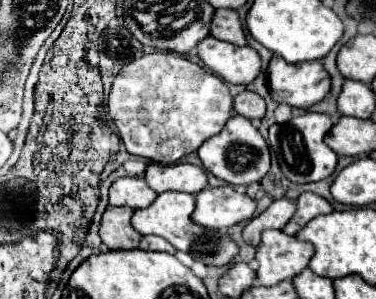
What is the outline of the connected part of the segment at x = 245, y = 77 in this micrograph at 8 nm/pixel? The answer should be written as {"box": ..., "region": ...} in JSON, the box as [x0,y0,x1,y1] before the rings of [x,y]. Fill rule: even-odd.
{"box":[197,37,261,85],"region":[[[209,37],[199,43],[197,55],[215,75],[233,85],[249,85],[261,71],[261,57],[249,45],[237,47]]]}

